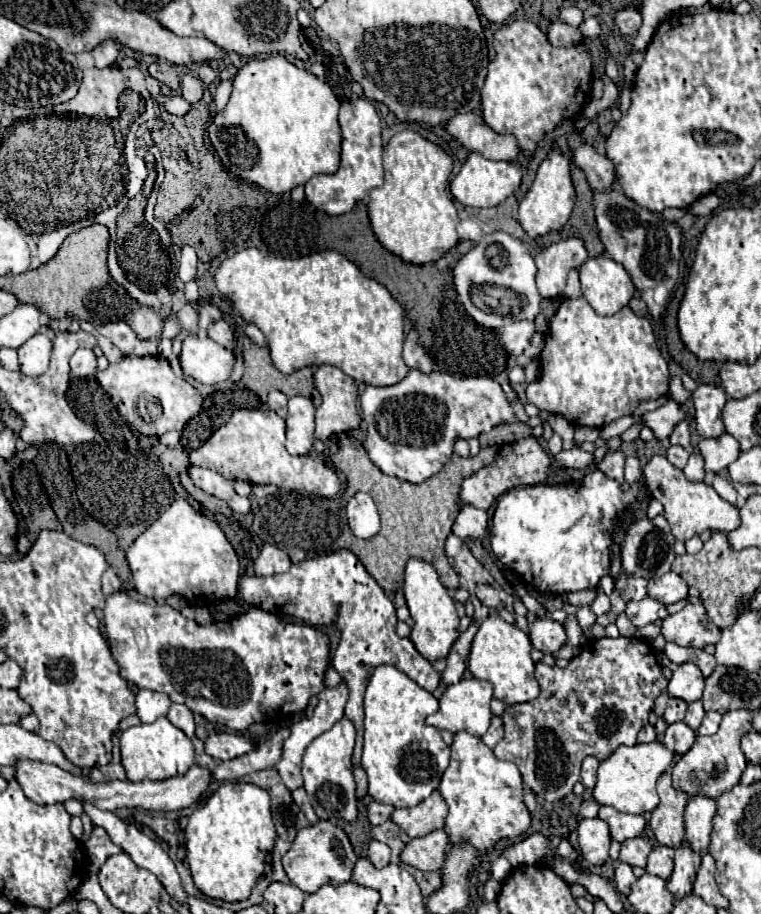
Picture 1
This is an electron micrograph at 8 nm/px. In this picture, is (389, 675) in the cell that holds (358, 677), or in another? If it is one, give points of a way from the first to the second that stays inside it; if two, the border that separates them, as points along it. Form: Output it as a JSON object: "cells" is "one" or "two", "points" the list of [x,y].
{"cells":"two","points":[[361,757],[364,744],[364,695],[369,678],[377,666],[385,664],[395,666],[395,668],[407,674],[421,688],[433,693]]}

